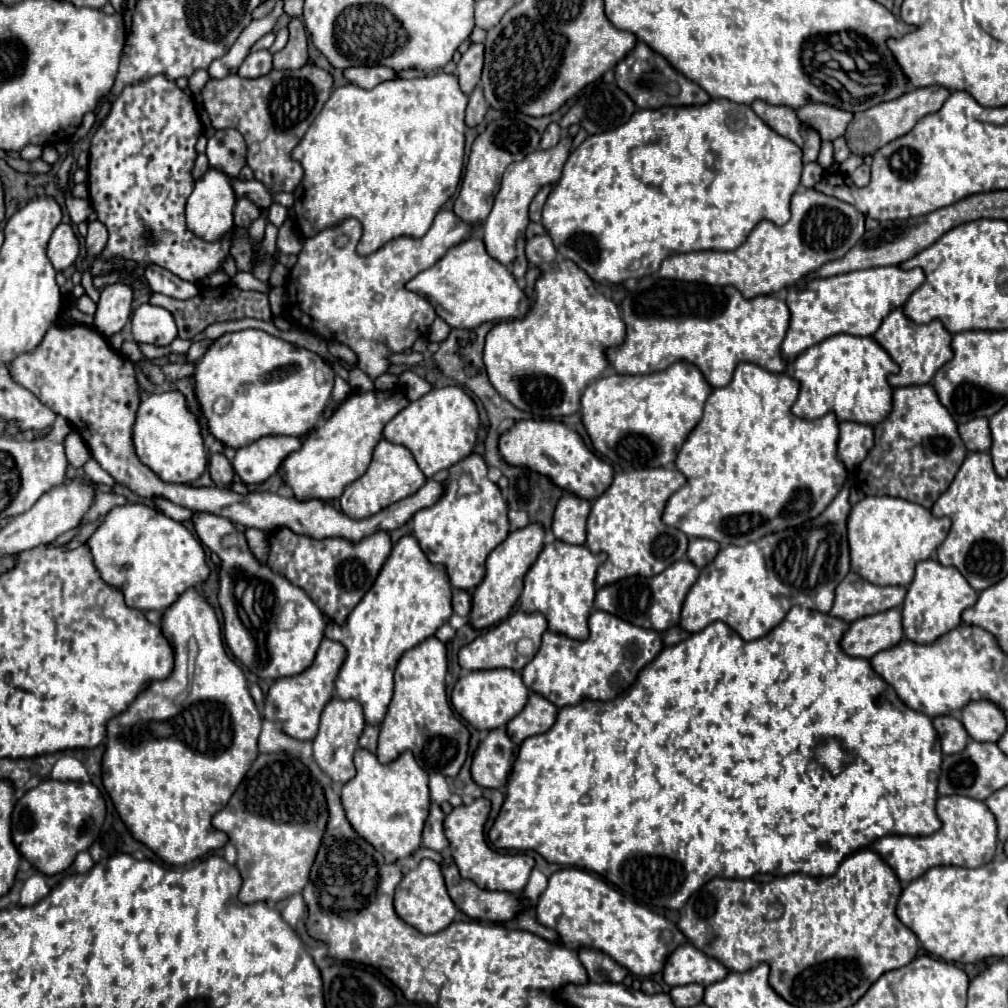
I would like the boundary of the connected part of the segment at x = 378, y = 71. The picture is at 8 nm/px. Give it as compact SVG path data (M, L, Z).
M358 66L358 68L348 68L344 70L344 76L362 86L362 88L374 88L386 80L396 80L396 72L386 66Z

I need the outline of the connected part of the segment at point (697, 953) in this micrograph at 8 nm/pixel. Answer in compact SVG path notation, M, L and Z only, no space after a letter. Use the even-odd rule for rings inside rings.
M682 944L672 952L664 966L664 982L668 986L704 984L710 986L728 976L728 968L712 956L706 956L694 944Z

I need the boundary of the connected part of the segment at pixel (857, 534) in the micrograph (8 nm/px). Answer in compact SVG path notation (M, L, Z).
M868 496L854 504L848 518L848 544L850 544L850 560L852 572L864 576L864 580L880 586L908 586L914 580L914 568L920 560L928 560L936 548L944 542L950 530L948 518L936 518L930 510L920 504L912 504L908 500L892 498L892 496Z

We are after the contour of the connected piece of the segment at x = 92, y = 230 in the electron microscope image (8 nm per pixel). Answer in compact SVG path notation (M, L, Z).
M98 220L88 224L88 234L86 234L86 254L88 258L96 258L102 254L102 250L106 248L108 242L108 230L104 228L104 224L100 224Z

